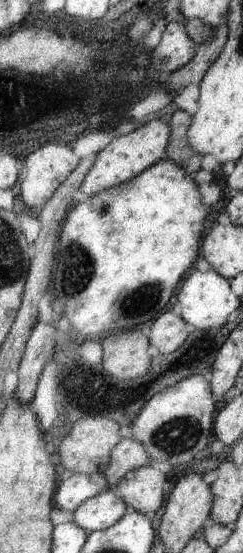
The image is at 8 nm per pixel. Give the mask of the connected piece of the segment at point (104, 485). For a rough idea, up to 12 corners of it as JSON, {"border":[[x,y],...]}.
{"border":[[74,473],[61,481],[56,505],[75,510],[111,489],[103,473]]}

